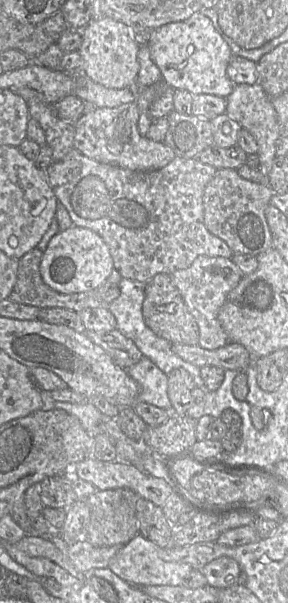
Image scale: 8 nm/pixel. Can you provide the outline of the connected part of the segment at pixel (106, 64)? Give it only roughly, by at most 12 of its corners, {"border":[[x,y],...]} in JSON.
{"border":[[122,22],[82,30],[81,71],[109,89],[132,87],[140,45]]}

